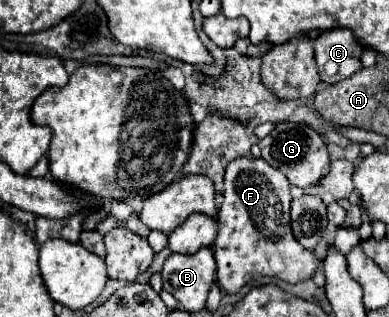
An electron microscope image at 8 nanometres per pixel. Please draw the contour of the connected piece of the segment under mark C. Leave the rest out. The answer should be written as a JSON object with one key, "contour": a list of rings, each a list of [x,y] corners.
{"contour":[[[347,28],[325,30],[315,38],[315,60],[325,84],[337,84],[361,70],[361,54],[363,46]]]}

